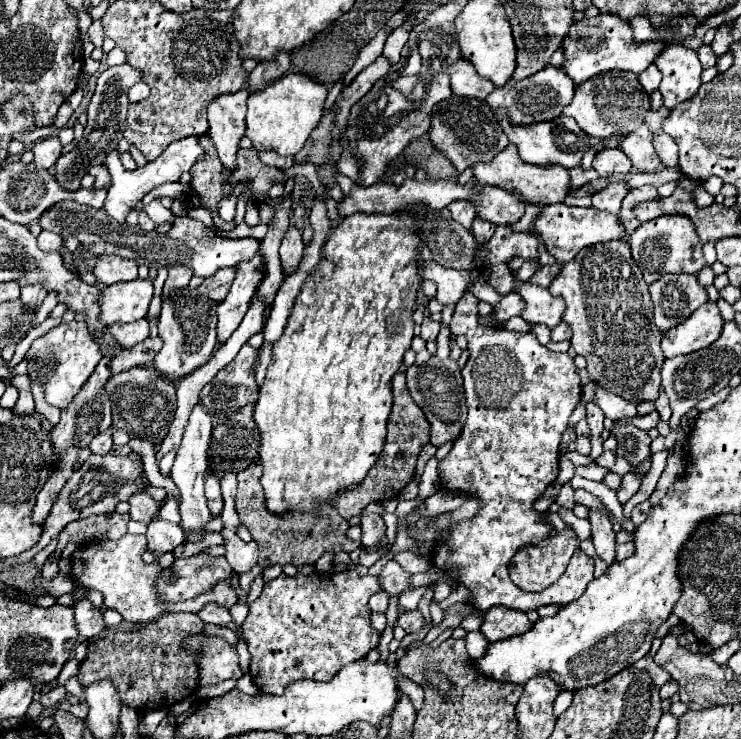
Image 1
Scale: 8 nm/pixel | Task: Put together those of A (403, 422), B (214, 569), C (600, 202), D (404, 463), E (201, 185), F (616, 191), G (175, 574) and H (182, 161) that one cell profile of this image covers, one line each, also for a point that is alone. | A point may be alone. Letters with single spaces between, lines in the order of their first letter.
A D
B G
C F
E
H

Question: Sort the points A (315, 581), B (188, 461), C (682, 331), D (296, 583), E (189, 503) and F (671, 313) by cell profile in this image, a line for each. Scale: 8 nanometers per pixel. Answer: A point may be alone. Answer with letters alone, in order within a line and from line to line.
A D
B E
C
F

